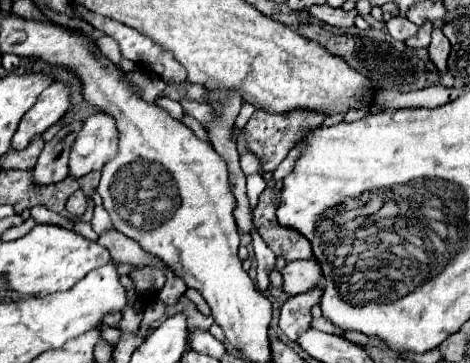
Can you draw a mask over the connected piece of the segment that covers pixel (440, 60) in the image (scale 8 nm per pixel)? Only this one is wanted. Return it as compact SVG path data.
M434 28L434 32L432 32L432 42L428 46L428 54L430 54L432 62L436 64L436 68L440 72L446 72L446 60L448 60L448 54L450 54L450 42L442 34L440 28Z

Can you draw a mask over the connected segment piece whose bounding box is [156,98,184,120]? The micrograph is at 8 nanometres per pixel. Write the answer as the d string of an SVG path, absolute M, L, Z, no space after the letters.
M160 98L156 104L158 104L158 106L162 106L166 112L170 112L176 120L180 120L180 118L182 118L182 114L184 114L184 110L182 110L180 102L176 102L176 100L170 100L170 98Z

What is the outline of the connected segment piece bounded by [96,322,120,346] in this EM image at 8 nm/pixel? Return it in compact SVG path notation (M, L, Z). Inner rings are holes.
M100 322L96 328L100 330L102 338L104 338L106 342L110 342L112 346L118 342L118 338L120 338L120 330L118 330L118 328L112 328L112 326L108 326L108 324L102 324L102 322Z

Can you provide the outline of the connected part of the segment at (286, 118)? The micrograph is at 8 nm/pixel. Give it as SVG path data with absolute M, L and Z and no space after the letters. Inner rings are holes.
M256 110L252 114L252 118L248 120L246 128L244 128L244 136L246 136L246 146L248 150L262 162L262 170L264 172L272 172L290 152L290 148L294 146L294 142L300 138L302 132L316 128L324 122L326 114L324 112L316 112L316 110L290 110L286 114L268 114L266 110Z

